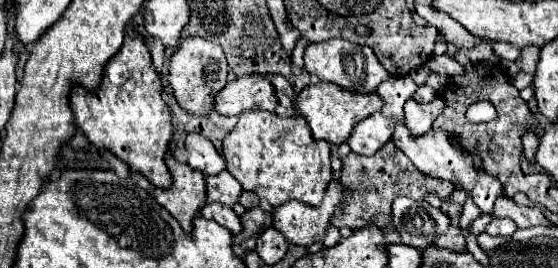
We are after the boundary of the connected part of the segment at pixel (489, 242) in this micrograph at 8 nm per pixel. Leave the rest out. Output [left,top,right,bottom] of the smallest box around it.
[477,231,507,250]

